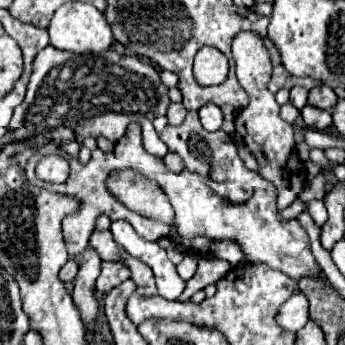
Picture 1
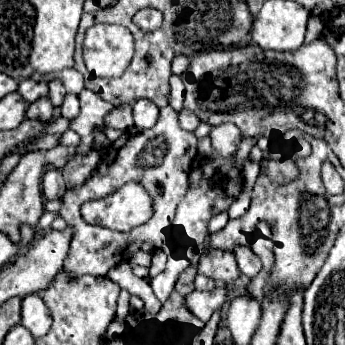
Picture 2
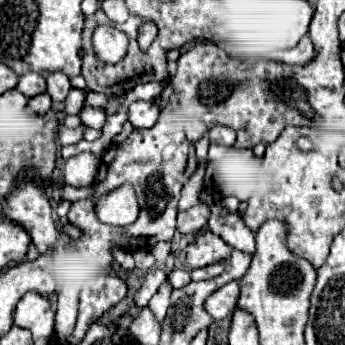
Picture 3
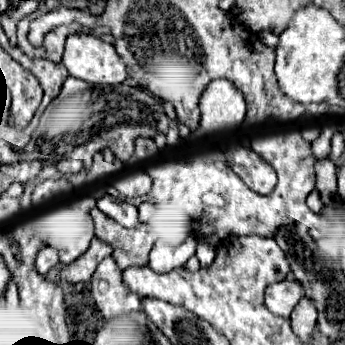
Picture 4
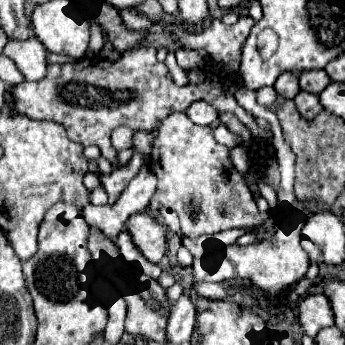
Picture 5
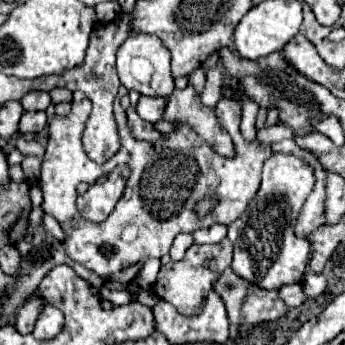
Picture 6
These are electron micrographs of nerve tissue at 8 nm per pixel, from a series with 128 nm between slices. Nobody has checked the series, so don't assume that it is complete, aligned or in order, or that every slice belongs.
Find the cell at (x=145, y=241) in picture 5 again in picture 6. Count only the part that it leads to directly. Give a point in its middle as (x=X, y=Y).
(x=246, y=304)

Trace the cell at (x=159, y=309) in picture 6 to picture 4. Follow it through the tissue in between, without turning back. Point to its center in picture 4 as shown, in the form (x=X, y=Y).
(x=111, y=297)

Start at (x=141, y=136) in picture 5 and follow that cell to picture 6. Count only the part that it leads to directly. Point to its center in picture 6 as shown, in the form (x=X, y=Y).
(x=143, y=63)

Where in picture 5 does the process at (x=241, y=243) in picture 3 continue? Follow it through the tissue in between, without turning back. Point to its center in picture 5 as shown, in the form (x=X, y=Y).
(x=110, y=219)

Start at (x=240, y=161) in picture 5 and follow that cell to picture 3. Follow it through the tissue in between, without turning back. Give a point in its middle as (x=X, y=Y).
(x=71, y=194)

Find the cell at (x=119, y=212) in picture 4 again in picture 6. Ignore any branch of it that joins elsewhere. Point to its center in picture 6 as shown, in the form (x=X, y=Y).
(x=213, y=234)

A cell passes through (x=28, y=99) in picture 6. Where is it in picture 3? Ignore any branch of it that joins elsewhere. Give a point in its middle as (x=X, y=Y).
(x=30, y=84)

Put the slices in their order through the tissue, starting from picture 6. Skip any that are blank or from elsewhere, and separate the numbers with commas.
6, 4, 1, 2, 3, 5

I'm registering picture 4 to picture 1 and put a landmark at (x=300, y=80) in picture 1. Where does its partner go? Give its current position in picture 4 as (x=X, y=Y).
(x=309, y=106)

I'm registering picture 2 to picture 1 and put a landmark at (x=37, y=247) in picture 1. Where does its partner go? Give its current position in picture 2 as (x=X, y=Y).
(x=295, y=251)

